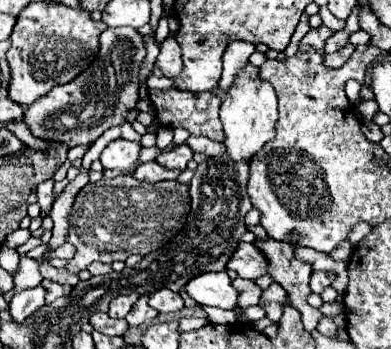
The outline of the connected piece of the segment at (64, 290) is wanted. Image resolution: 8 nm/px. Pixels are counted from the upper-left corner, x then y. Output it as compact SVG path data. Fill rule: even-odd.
M43 279L41 285L47 289L47 295L45 295L45 303L47 305L53 303L55 299L59 299L59 297L65 297L73 289L71 285L59 285L59 283L53 283L53 281L47 281L47 279Z

